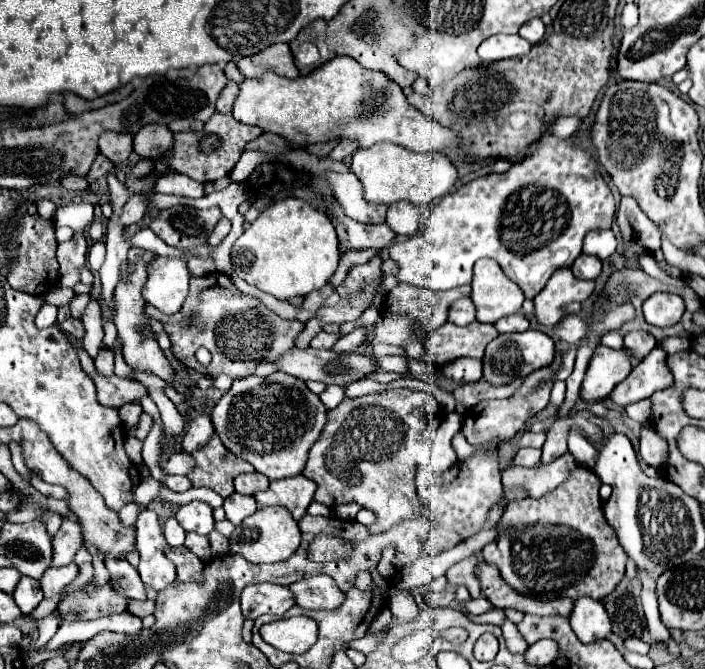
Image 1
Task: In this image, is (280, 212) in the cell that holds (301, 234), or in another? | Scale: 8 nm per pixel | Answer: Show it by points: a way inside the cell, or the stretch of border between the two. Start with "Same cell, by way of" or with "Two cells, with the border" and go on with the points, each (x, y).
Same cell, by way of (296, 243)

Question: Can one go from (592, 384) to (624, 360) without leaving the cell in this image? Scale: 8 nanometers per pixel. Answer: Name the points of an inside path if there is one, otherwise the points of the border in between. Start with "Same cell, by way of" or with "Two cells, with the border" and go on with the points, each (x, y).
Same cell, by way of (610, 370)

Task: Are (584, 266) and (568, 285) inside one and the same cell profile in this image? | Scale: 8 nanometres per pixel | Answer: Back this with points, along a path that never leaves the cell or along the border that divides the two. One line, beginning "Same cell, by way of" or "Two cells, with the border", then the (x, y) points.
Two cells, with the border (570, 268), (570, 270), (573, 272), (573, 275), (577, 279), (594, 281)

